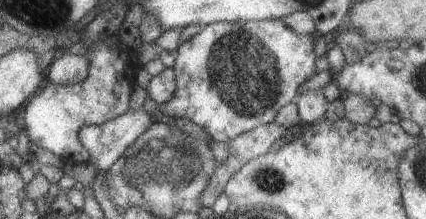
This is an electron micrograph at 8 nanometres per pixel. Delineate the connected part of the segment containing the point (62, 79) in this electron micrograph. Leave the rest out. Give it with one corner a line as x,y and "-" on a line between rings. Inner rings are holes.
65,52
47,65
45,81
61,84
62,86
76,84
85,79
88,71
89,58
87,56

